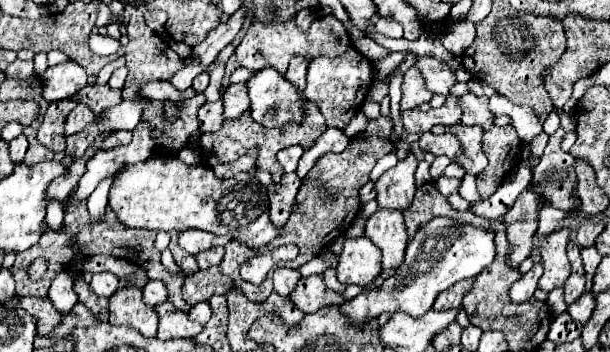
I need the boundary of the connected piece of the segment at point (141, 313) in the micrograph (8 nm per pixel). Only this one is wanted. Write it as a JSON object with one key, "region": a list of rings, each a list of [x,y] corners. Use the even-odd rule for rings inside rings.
{"region":[[[126,286],[118,288],[110,298],[110,324],[124,324],[136,328],[142,336],[156,336],[158,314],[142,302],[142,290],[138,286]]]}

